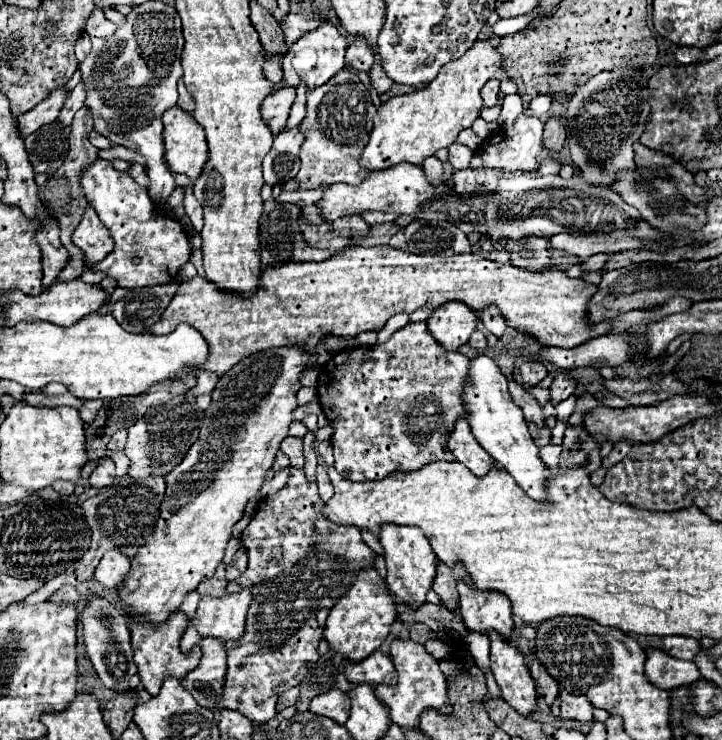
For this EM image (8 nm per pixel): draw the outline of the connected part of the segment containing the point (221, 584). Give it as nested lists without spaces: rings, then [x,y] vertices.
[[[225,562],[219,564],[219,568],[215,570],[215,576],[211,580],[203,580],[203,584],[199,584],[199,594],[205,596],[221,596],[225,592],[225,586],[227,586],[227,578],[225,578]]]

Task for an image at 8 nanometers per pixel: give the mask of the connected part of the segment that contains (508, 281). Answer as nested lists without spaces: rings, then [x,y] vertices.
[[[355,246],[347,252],[335,254],[323,262],[289,262],[277,268],[265,268],[259,278],[259,286],[253,294],[243,296],[235,292],[221,292],[207,278],[195,276],[183,282],[165,308],[161,320],[151,326],[153,334],[169,334],[177,328],[177,324],[187,322],[197,328],[203,338],[211,346],[211,354],[207,362],[201,366],[203,370],[211,370],[215,374],[225,374],[243,358],[263,352],[269,348],[281,346],[297,346],[311,354],[311,366],[317,364],[317,344],[325,334],[353,338],[365,330],[379,330],[395,312],[415,312],[421,306],[439,308],[449,300],[465,302],[473,310],[481,310],[487,304],[497,304],[509,326],[515,330],[535,336],[545,346],[559,348],[575,348],[591,338],[613,332],[613,320],[605,320],[603,324],[587,324],[587,304],[591,296],[597,292],[595,284],[589,284],[581,278],[569,278],[561,268],[547,268],[547,272],[531,272],[525,268],[515,268],[513,264],[501,264],[489,258],[483,258],[479,252],[469,254],[453,254],[453,256],[425,256],[411,254],[407,250],[397,250],[391,246]]]

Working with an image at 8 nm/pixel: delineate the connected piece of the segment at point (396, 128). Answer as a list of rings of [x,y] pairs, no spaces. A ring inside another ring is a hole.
[[[493,38],[475,40],[475,44],[461,58],[447,62],[439,70],[439,76],[425,88],[389,98],[375,116],[375,126],[359,164],[367,170],[383,170],[399,162],[423,164],[427,156],[433,156],[439,148],[453,144],[457,134],[479,118],[483,108],[479,90],[487,80],[501,72],[501,66],[503,56],[499,56]]]

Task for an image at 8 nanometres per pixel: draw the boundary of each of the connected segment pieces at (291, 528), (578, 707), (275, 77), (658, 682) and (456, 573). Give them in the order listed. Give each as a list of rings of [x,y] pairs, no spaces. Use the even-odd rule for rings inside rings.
[[[291,468],[289,482],[279,492],[265,496],[259,502],[255,516],[241,534],[243,546],[249,554],[249,566],[237,580],[233,580],[233,584],[229,584],[229,590],[241,590],[247,586],[253,592],[253,600],[247,612],[245,634],[239,640],[225,644],[227,676],[219,706],[237,710],[251,722],[267,722],[275,718],[275,704],[279,694],[301,684],[307,672],[315,666],[319,660],[321,640],[321,628],[315,618],[317,610],[337,604],[337,600],[355,582],[357,570],[373,566],[375,560],[375,552],[361,540],[359,528],[331,524],[331,520],[323,516],[323,504],[325,502],[317,494],[317,484],[309,482],[303,470]]]
[[[559,690],[559,698],[561,698],[561,718],[581,720],[581,722],[593,718],[593,706],[587,700],[587,696],[571,696],[569,692]]]
[[[265,54],[265,66],[263,66],[263,72],[265,76],[273,82],[273,84],[279,84],[281,78],[283,78],[283,70],[281,70],[281,58],[275,58],[271,54]]]
[[[659,648],[647,650],[645,674],[655,686],[663,690],[671,690],[671,688],[677,688],[677,686],[683,686],[701,678],[695,662],[675,660],[673,656],[661,652]]]
[[[439,564],[437,568],[437,574],[435,574],[435,584],[433,584],[433,590],[439,594],[441,602],[453,610],[457,608],[457,602],[459,602],[459,594],[457,594],[457,588],[455,588],[455,580],[461,576],[465,578],[465,570],[461,570],[461,564],[455,566],[455,568],[447,568],[445,564]]]

